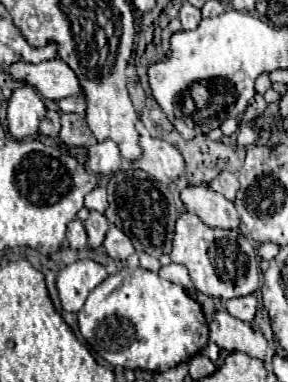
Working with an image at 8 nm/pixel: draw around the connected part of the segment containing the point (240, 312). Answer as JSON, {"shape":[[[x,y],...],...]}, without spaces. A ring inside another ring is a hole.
{"shape":[[[251,294],[251,296],[243,296],[243,298],[233,298],[233,300],[227,300],[227,310],[231,316],[243,320],[243,322],[251,322],[255,318],[255,312],[257,312],[257,298]]]}

